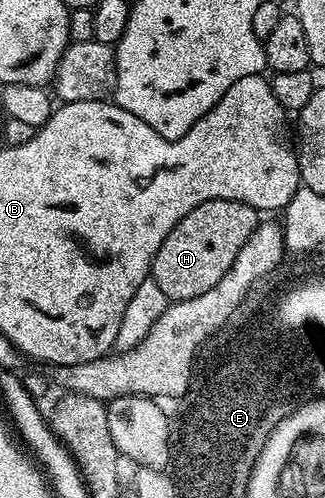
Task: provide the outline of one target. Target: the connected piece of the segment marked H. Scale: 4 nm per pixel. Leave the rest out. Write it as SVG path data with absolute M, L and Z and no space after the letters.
M229 199L202 201L202 205L190 209L190 213L186 213L186 217L182 217L182 221L178 221L178 225L170 229L166 241L162 241L162 249L158 249L154 257L150 278L157 283L158 288L162 289L169 301L181 303L190 301L190 297L202 297L202 293L214 289L214 285L218 285L218 281L226 277L238 253L242 253L242 247L246 245L246 241L250 241L250 237L261 222L261 216L256 208L242 201Z

